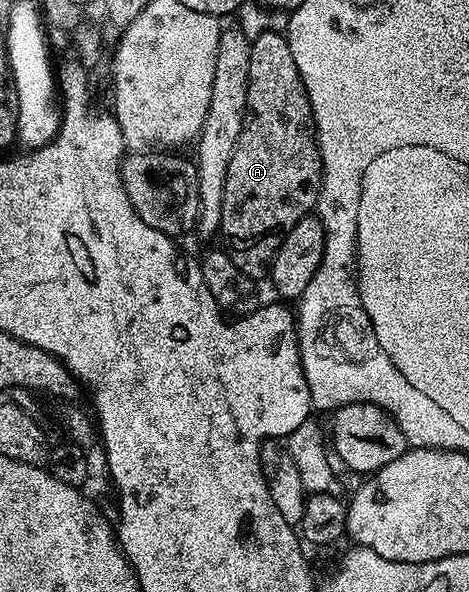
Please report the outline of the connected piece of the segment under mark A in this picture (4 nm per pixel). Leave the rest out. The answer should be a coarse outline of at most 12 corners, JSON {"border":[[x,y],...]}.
{"border":[[284,31],[251,40],[219,234],[253,277],[324,166]]}

